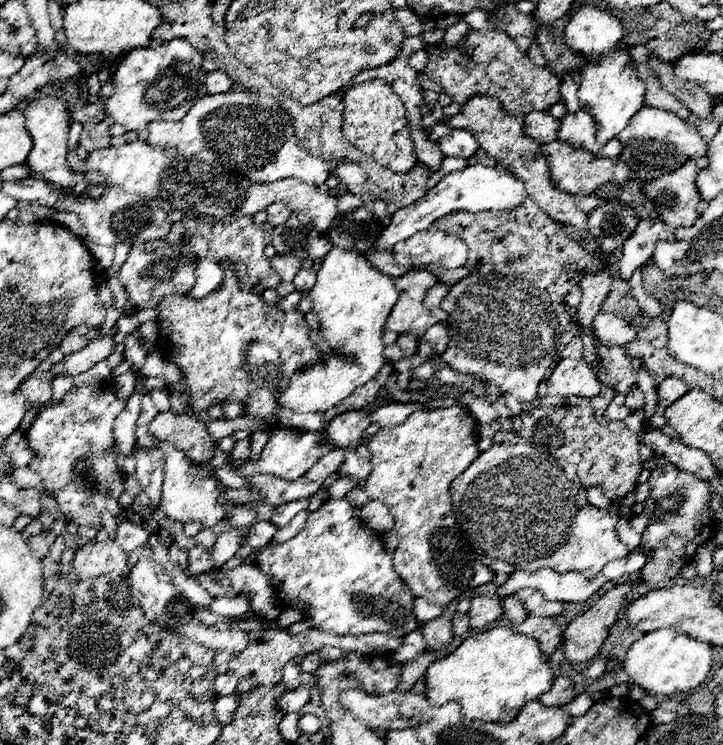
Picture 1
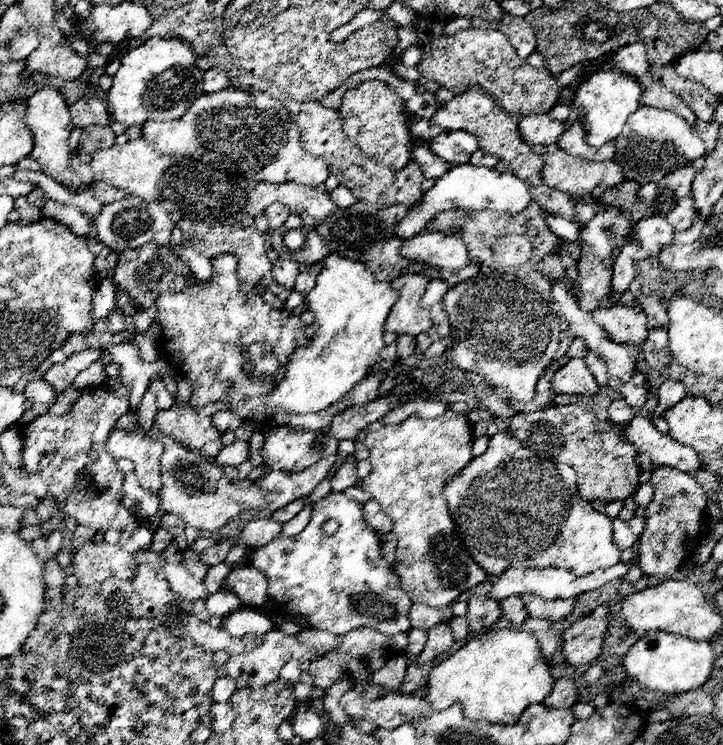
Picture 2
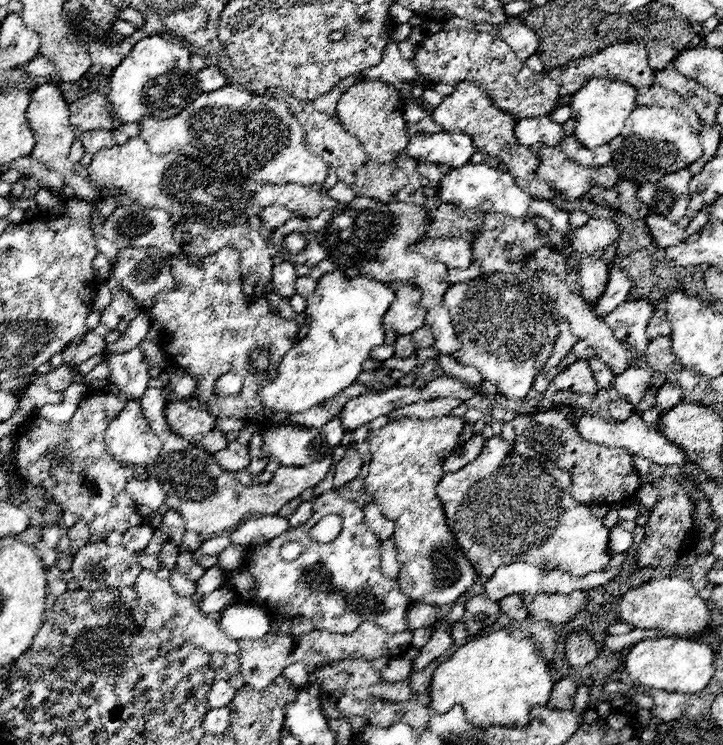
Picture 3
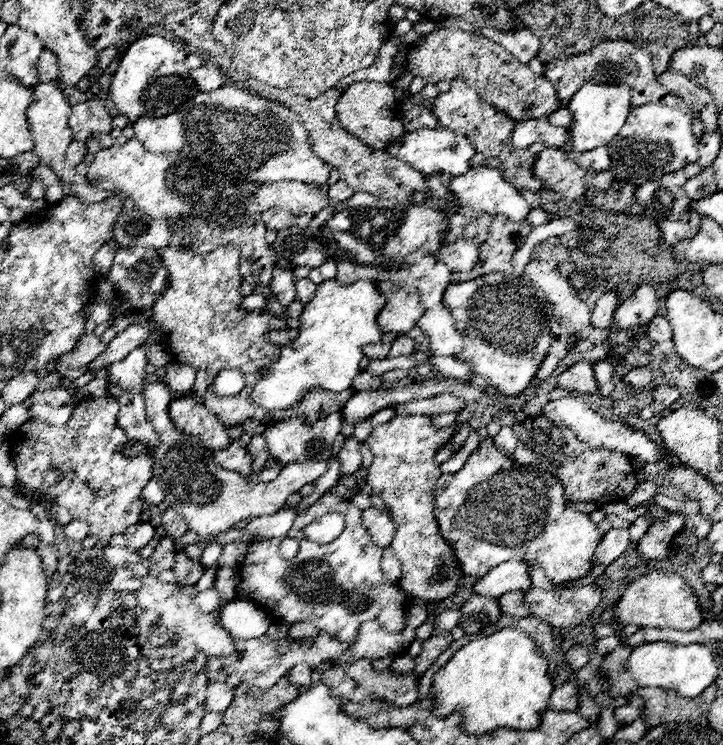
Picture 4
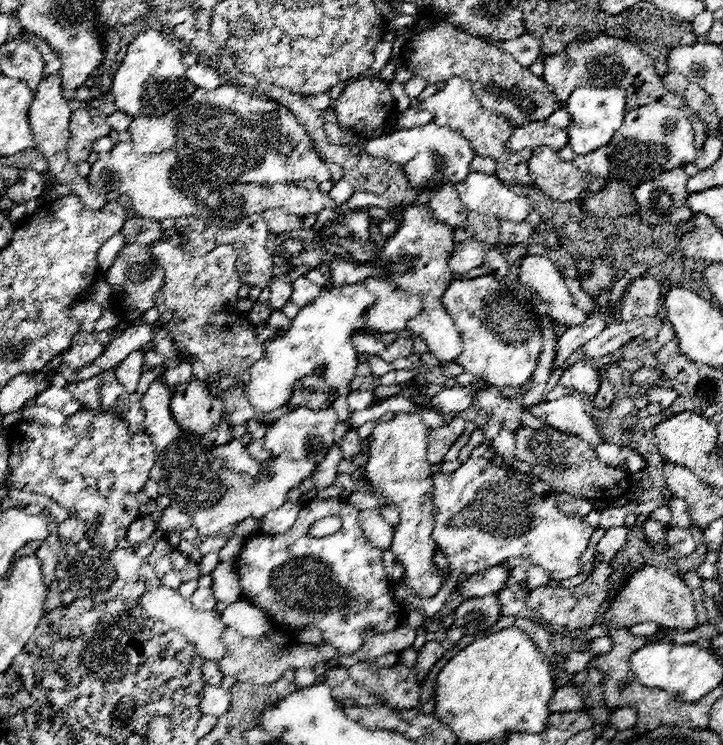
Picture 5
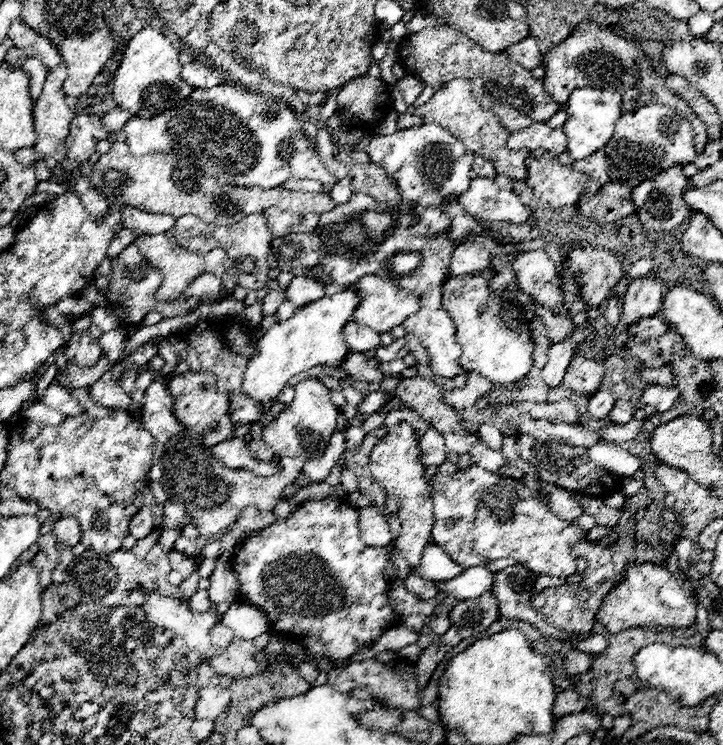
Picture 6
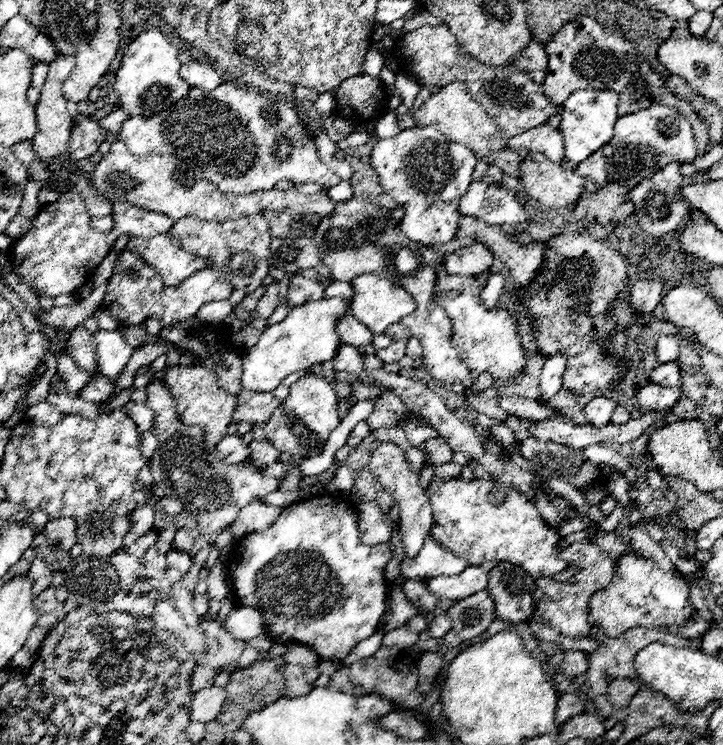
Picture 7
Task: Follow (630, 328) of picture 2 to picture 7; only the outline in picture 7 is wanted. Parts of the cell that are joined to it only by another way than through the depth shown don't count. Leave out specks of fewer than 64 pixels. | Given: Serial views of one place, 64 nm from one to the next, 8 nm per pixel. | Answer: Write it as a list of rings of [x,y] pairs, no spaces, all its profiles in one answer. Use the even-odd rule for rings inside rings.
[[[638,280],[630,288],[630,306],[634,310],[652,312],[662,300],[662,284],[656,280]]]

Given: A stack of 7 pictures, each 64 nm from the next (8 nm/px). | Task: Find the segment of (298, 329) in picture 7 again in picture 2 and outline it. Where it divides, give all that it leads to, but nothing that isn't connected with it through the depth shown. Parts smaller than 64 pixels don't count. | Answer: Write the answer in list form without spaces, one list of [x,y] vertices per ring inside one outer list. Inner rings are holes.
[[[328,254],[324,258],[324,270],[316,278],[316,286],[306,294],[308,310],[314,314],[314,336],[310,338],[310,344],[304,348],[294,350],[294,354],[288,358],[284,370],[282,382],[270,390],[266,396],[266,402],[274,406],[276,410],[284,410],[290,414],[310,414],[320,412],[340,400],[348,390],[352,390],[368,372],[370,366],[380,362],[378,352],[386,346],[384,344],[384,320],[390,312],[390,308],[396,304],[398,294],[388,282],[378,282],[374,274],[358,260],[346,260],[338,254]]]

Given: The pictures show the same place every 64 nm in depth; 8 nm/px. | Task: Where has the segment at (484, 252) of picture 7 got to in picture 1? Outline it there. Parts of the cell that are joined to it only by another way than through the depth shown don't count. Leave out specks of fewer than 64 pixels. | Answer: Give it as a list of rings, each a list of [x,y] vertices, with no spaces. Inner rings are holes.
[[[424,230],[404,242],[398,242],[392,254],[396,264],[400,266],[434,264],[440,268],[460,268],[466,264],[468,246],[460,238],[446,234],[442,230]]]

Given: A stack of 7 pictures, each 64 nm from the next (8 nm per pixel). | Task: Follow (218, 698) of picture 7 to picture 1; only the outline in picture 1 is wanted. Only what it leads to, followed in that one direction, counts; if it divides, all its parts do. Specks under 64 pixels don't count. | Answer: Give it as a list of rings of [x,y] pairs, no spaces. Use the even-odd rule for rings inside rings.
[[[220,674],[216,678],[216,684],[214,684],[216,696],[230,696],[232,692],[236,692],[236,684],[238,684],[236,676],[232,676],[232,674]]]

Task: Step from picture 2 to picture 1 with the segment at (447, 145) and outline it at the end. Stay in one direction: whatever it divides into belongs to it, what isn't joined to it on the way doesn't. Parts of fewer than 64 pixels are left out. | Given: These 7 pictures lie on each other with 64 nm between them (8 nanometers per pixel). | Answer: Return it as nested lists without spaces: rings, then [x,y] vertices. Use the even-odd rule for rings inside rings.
[[[452,130],[452,134],[438,140],[438,150],[442,152],[442,156],[470,158],[476,154],[478,142],[468,130]]]

